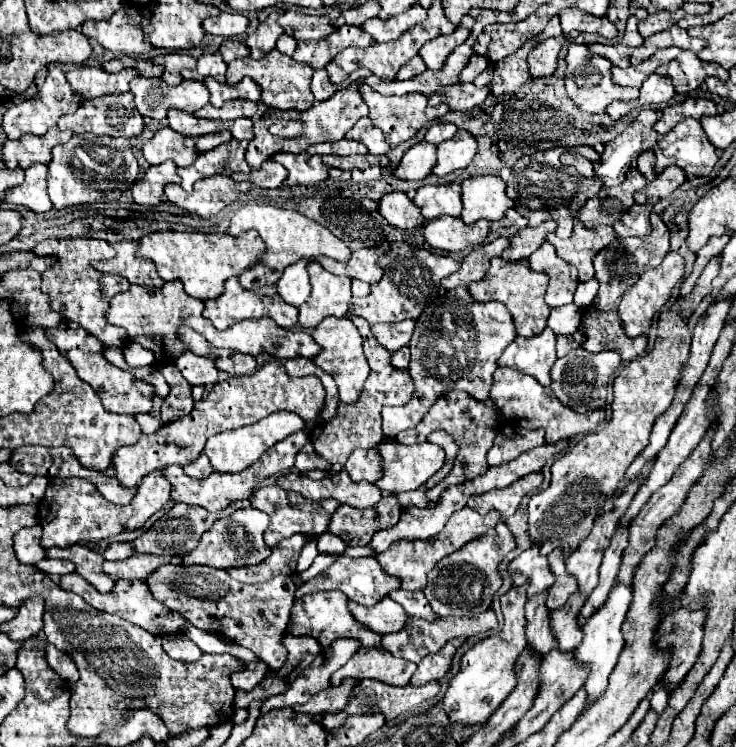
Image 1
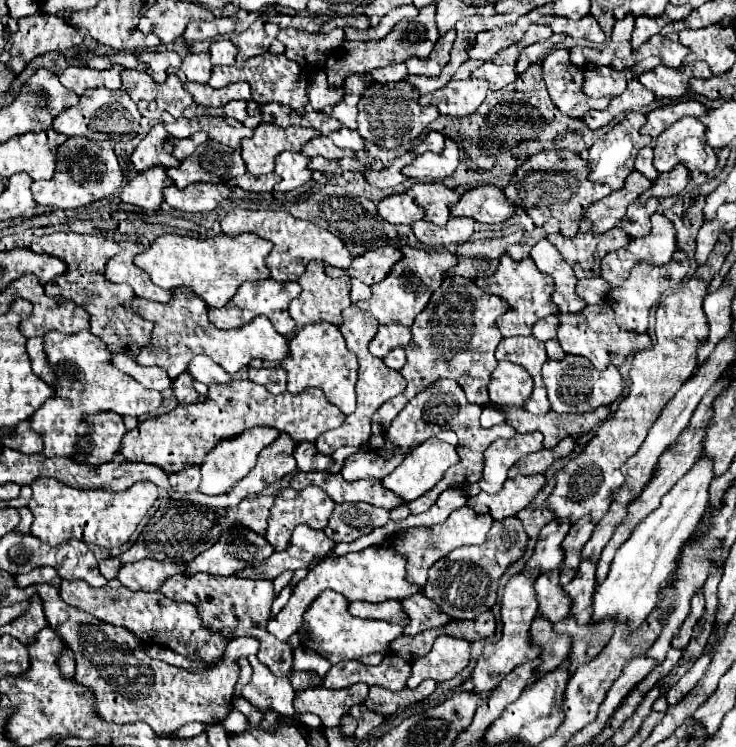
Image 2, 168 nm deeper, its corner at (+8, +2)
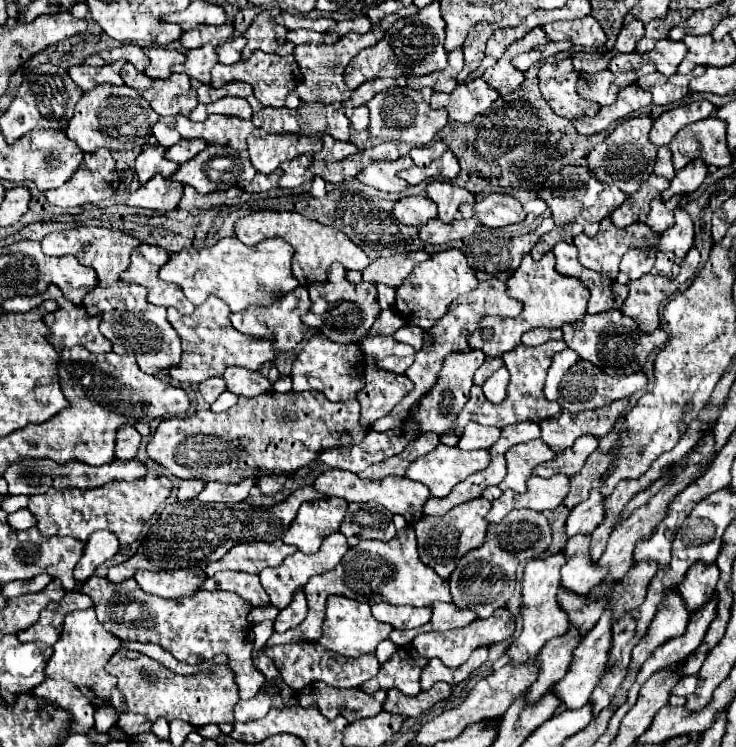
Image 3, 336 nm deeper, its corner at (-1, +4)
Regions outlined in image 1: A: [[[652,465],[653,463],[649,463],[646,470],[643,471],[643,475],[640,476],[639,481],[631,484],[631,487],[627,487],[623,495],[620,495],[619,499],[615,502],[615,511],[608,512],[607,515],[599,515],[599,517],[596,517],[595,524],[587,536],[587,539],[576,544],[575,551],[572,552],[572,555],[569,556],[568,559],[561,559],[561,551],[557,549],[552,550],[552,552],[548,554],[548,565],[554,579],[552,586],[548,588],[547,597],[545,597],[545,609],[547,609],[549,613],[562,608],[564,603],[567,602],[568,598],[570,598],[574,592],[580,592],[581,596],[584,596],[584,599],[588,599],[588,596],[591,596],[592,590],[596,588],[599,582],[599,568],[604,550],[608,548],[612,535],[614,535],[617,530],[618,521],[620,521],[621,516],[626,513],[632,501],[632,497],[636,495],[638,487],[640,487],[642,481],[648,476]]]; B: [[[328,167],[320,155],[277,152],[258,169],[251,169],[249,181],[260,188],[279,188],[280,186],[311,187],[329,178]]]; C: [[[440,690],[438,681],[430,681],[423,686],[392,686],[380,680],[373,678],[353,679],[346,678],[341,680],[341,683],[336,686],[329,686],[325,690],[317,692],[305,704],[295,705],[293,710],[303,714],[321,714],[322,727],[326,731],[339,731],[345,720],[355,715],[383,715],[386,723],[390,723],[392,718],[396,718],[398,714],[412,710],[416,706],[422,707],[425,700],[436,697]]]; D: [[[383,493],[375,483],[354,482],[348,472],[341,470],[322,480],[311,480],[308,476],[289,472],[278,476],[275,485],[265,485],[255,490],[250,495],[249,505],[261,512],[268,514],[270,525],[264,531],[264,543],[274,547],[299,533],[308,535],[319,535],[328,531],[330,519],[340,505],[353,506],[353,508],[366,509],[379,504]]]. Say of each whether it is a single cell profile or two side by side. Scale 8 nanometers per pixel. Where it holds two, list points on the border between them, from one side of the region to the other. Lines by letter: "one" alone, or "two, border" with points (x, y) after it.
A: two, border (565, 559), (565, 570), (575, 580), (577, 590)
B: two, border (272, 157), (285, 168), (286, 174), (283, 184)
C: two, border (359, 679), (351, 690), (345, 706), (339, 711), (324, 712), (322, 714)
D: two, border (275, 485), (314, 500), (332, 497), (341, 504)

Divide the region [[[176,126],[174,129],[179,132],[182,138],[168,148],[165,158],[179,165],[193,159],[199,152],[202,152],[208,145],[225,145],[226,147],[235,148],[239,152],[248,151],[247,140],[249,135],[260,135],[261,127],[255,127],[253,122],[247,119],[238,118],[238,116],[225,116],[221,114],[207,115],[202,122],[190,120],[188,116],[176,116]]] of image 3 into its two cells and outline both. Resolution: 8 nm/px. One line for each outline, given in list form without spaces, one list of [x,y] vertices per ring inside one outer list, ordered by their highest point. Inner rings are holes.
[[[211,114],[202,122],[195,122],[182,115],[176,116],[175,119],[174,129],[183,139],[202,139],[208,145],[225,145],[243,153],[248,151],[248,136],[262,133],[261,127],[255,127],[251,119],[238,116]]]
[[[181,138],[174,146],[168,148],[165,158],[179,165],[193,159],[202,152],[208,144],[202,139],[186,140]]]

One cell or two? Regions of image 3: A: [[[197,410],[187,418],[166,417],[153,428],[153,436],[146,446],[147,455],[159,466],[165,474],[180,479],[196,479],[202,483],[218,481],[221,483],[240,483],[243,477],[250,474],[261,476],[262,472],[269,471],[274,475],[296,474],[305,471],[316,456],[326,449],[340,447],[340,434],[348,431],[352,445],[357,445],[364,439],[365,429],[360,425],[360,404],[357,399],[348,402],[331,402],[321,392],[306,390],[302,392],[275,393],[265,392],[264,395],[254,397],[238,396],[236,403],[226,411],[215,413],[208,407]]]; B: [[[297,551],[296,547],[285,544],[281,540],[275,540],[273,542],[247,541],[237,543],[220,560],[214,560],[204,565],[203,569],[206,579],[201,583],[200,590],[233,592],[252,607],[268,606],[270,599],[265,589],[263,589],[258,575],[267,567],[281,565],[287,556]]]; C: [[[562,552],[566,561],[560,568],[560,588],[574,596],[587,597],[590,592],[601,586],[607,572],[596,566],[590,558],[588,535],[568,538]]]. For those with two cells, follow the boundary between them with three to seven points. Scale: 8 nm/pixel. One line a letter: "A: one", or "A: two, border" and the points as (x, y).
A: one
B: two, border (257, 575), (246, 571), (227, 569), (217, 571), (213, 575), (206, 577)
C: one

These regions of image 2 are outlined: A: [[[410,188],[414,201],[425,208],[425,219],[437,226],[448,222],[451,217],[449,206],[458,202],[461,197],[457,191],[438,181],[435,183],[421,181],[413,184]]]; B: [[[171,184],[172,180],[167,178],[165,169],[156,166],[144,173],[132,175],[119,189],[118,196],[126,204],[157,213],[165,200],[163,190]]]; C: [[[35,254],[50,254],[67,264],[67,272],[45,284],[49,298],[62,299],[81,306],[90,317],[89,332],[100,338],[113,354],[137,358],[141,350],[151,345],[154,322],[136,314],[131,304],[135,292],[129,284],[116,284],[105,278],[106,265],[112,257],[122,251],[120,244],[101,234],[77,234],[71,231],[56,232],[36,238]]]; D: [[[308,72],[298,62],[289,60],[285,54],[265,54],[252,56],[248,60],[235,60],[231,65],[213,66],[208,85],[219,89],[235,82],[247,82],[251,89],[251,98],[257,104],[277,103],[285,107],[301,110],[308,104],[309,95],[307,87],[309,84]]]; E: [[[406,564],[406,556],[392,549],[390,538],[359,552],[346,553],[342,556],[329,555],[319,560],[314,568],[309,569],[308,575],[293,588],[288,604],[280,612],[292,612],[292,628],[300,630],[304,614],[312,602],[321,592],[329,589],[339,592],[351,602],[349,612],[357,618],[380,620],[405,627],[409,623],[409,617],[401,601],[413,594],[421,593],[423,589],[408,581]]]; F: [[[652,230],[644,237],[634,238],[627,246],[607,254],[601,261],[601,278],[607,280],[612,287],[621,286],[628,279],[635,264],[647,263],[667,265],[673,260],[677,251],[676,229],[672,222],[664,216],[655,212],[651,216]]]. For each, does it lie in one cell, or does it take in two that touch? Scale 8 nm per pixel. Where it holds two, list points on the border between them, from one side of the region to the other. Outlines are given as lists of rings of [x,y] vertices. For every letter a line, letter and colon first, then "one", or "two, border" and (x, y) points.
A: one
B: one
C: one
D: one
E: two, border (400, 601), (368, 602), (356, 600), (351, 603)
F: one

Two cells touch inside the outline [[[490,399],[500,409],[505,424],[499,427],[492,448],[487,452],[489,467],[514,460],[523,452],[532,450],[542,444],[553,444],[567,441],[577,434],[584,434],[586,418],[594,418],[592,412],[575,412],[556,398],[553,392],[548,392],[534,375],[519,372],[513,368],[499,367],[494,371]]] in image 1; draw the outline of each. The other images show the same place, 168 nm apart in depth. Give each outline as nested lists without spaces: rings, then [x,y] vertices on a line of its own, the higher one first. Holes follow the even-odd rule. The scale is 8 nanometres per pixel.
[[[499,367],[494,371],[490,399],[500,409],[505,423],[521,426],[527,430],[544,429],[545,443],[553,444],[567,441],[577,434],[584,434],[586,418],[594,418],[592,412],[575,412],[556,398],[553,392],[548,392],[534,375],[519,372],[513,368]]]
[[[509,423],[499,427],[492,448],[487,452],[489,467],[514,460],[523,452],[545,444],[545,430],[527,430]]]

